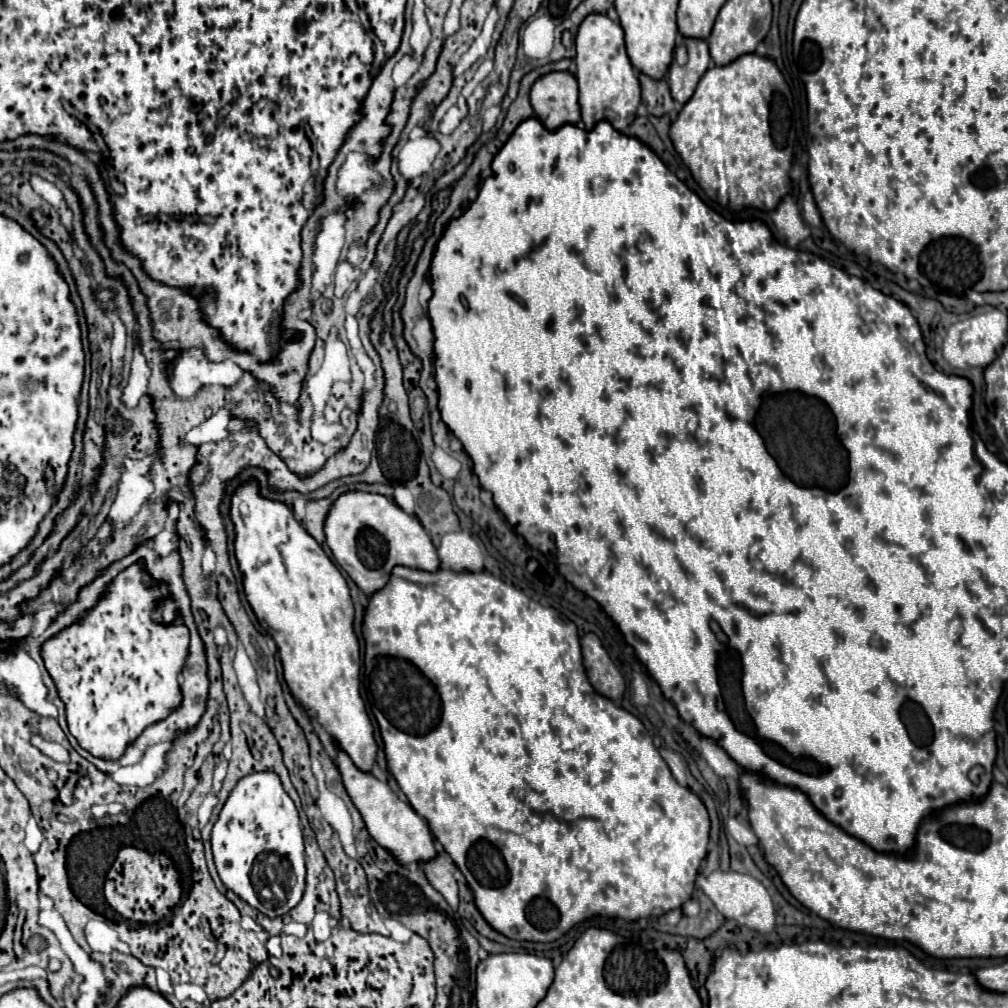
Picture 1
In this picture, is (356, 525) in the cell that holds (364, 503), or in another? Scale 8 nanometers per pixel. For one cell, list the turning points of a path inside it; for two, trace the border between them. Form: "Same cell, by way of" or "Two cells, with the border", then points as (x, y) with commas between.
Same cell, by way of (348, 513)

